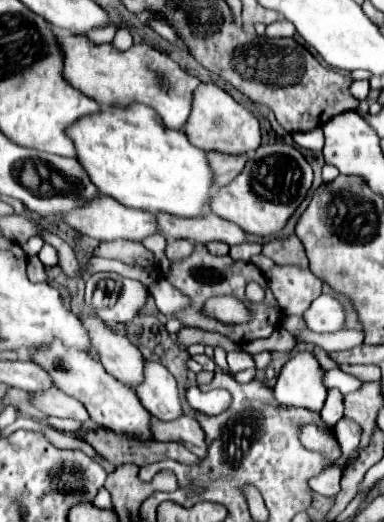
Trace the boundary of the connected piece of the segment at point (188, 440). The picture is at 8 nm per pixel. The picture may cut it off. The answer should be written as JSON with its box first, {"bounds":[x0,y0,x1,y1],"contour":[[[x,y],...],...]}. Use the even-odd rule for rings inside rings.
{"bounds":[151,414,205,458],"contour":[[[183,414],[169,422],[163,422],[153,416],[151,432],[153,432],[155,440],[181,442],[195,456],[199,456],[199,458],[205,456],[205,434],[203,434],[201,426],[197,426],[197,420],[193,418],[193,414]]]}

